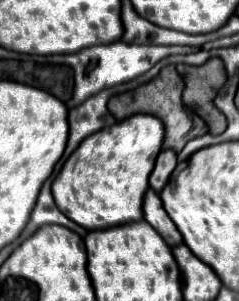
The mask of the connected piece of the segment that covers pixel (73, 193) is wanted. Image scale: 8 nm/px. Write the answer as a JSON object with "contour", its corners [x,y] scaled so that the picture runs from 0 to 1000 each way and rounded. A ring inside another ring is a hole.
{"contour":[[[565,379],[356,458],[222,598],[213,631],[238,691],[364,764],[431,764],[598,731],[590,678],[674,478],[682,412],[623,379]]]}

